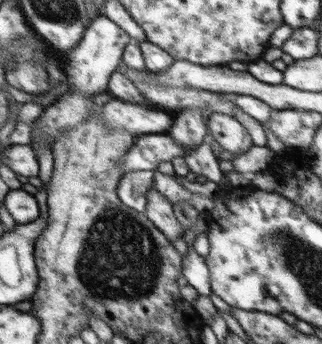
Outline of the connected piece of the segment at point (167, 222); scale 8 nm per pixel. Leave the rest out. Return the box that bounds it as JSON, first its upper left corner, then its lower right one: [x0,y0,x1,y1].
[144,188,184,243]

